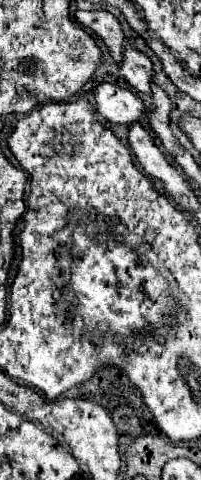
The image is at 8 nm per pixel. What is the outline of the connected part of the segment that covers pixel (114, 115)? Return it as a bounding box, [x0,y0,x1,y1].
[94,83,146,125]

